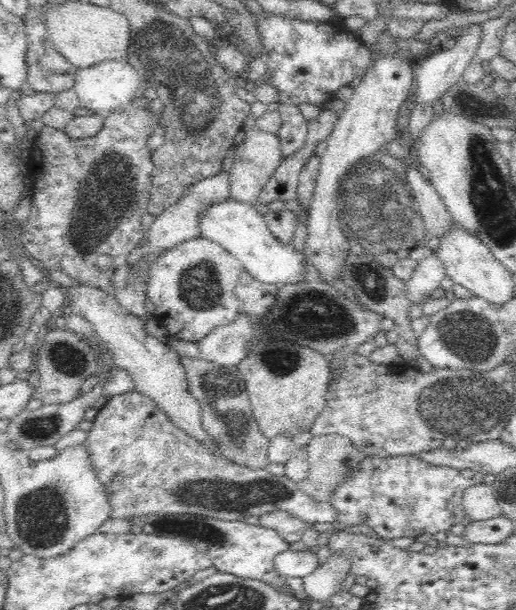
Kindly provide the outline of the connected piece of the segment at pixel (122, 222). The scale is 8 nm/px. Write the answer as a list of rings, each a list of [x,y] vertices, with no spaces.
[[[132,104],[105,115],[105,119],[103,128],[91,138],[69,138],[63,130],[47,126],[38,134],[31,135],[31,147],[25,154],[22,166],[23,171],[29,171],[33,177],[32,207],[17,238],[27,256],[42,271],[54,267],[81,284],[91,284],[113,292],[116,291],[111,287],[114,273],[97,271],[94,261],[99,255],[111,255],[115,270],[119,269],[126,264],[130,251],[144,237],[146,229],[141,219],[147,213],[154,169],[147,139],[159,129],[157,118],[149,109],[135,108]]]

